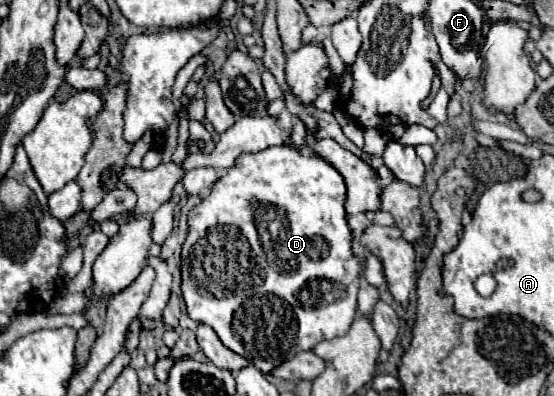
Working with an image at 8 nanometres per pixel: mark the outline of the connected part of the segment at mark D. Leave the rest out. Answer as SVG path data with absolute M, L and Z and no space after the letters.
M283 144L283 146L271 146L255 154L241 154L235 164L213 184L209 196L205 196L191 212L189 212L189 232L181 250L181 292L183 300L187 304L187 314L201 324L211 326L221 342L237 352L239 356L253 362L263 374L269 374L277 364L283 364L285 360L291 360L295 354L315 348L319 342L345 336L349 330L355 314L357 314L357 292L363 278L365 262L353 252L353 232L347 224L347 212L345 212L345 198L347 188L343 176L321 156L317 154L303 154L299 148Z

